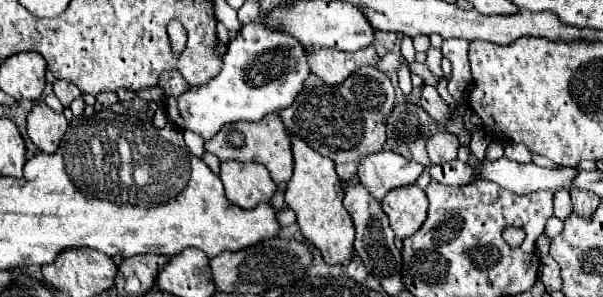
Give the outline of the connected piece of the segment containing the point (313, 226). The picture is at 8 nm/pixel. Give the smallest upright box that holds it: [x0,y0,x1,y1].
[285,137,355,265]

